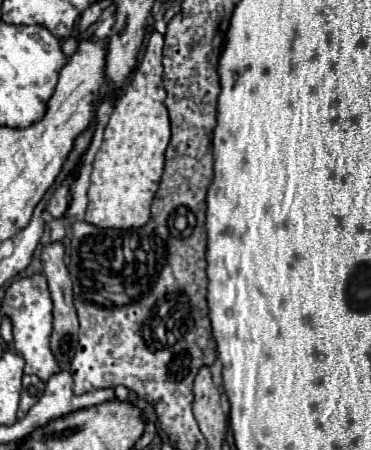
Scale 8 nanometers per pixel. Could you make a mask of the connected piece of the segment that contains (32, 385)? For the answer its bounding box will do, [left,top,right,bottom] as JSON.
[19,375,45,419]

